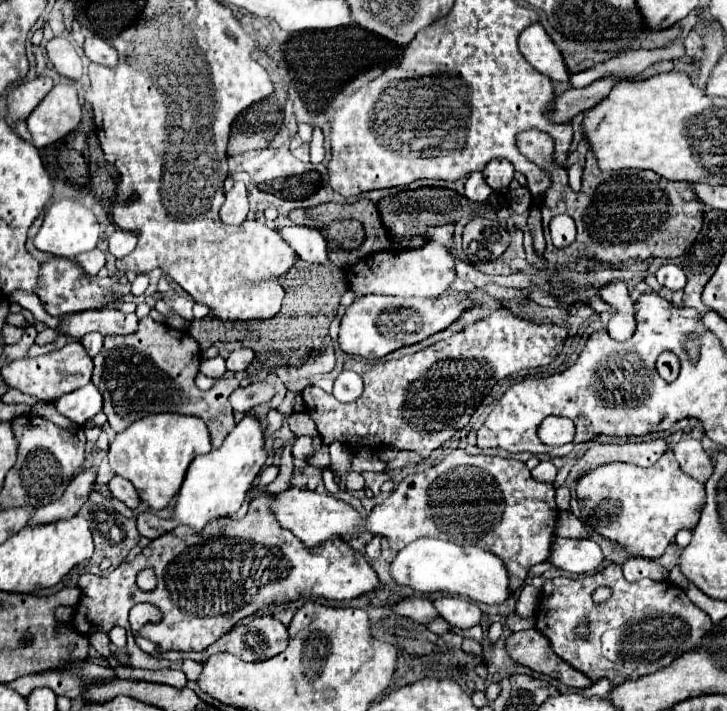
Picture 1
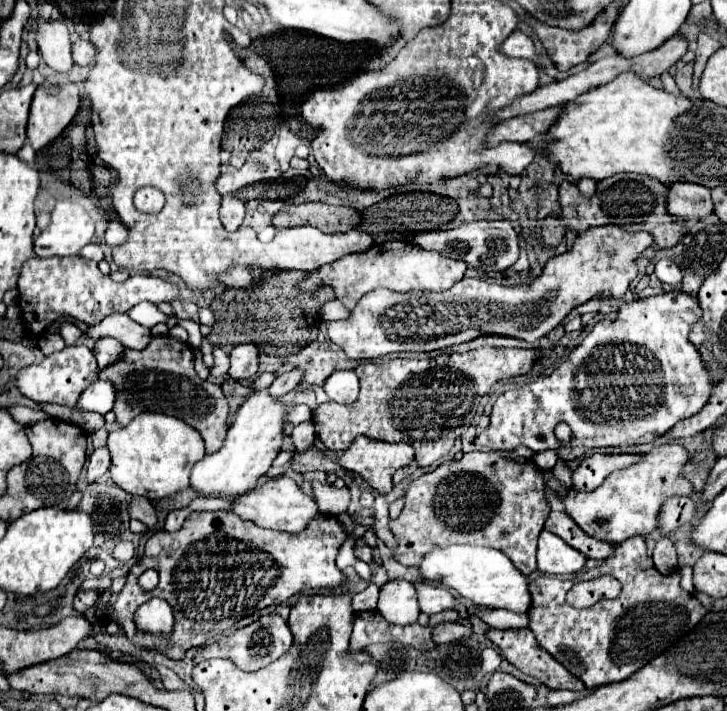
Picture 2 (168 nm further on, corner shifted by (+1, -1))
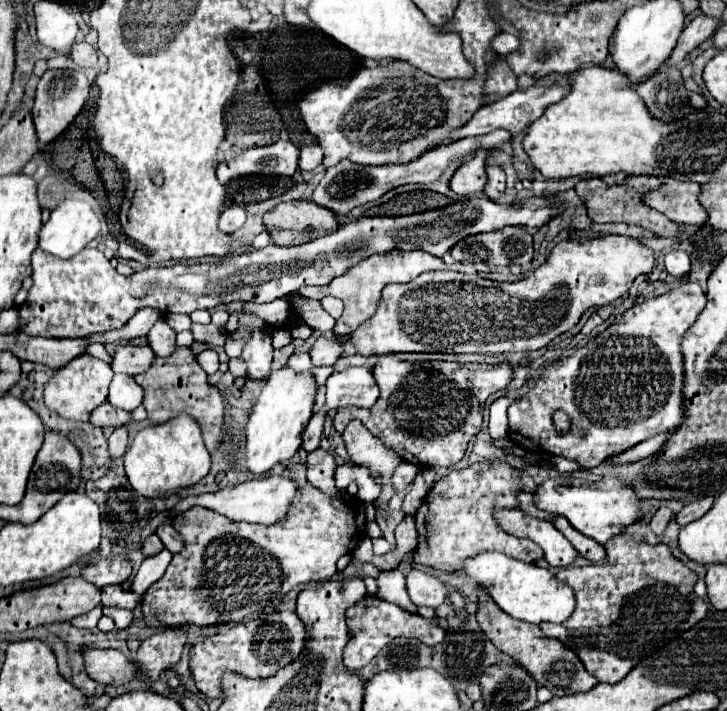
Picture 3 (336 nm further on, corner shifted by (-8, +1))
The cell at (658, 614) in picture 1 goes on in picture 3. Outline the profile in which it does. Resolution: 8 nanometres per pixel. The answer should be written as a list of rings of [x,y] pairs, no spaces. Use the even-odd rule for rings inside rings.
[[[622,534],[606,542],[606,560],[584,568],[560,568],[556,578],[574,590],[576,608],[574,614],[560,622],[540,622],[540,630],[572,648],[586,670],[598,678],[598,682],[620,682],[634,666],[644,658],[664,648],[670,640],[690,630],[708,614],[708,602],[692,592],[698,576],[682,560],[674,558],[666,544],[648,544],[640,536]]]

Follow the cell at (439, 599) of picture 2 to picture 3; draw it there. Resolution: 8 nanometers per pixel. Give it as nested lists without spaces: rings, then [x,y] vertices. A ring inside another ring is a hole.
[[[410,570],[406,576],[406,586],[416,606],[438,608],[448,598],[446,584],[422,570]]]

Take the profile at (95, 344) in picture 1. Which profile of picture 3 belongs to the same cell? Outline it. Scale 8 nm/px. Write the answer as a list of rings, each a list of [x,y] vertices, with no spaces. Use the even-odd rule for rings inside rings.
[[[124,344],[118,346],[116,352],[112,354],[112,370],[134,376],[138,372],[144,372],[152,364],[152,360],[154,360],[154,352],[150,346]]]

